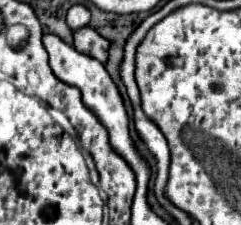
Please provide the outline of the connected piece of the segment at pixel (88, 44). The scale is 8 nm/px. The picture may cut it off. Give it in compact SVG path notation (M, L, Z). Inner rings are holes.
M82 27L74 31L74 49L98 59L100 63L106 63L108 59L108 41L100 37L92 27Z

